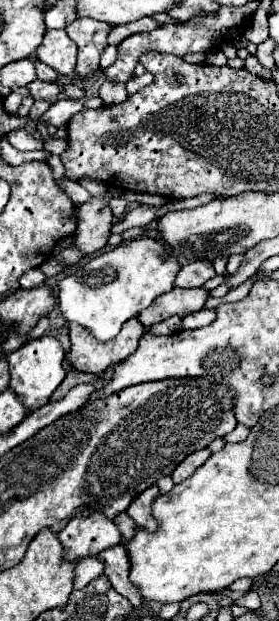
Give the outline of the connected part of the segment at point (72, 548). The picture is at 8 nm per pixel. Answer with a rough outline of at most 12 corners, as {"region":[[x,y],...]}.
{"region":[[75,517],[57,535],[69,563],[121,543],[111,519]]}

